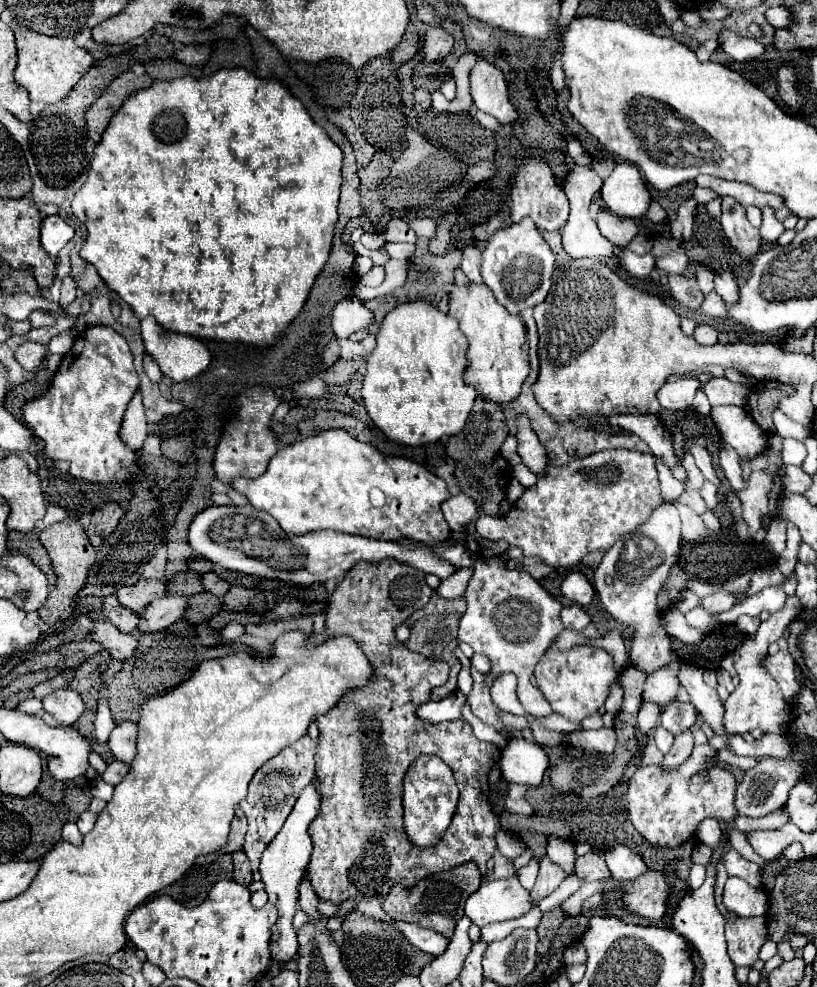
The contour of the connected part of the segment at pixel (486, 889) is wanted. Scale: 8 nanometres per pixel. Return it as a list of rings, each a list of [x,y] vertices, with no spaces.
[[[516,876],[482,882],[466,900],[466,916],[480,928],[490,922],[520,918],[528,910],[532,910],[530,896]]]

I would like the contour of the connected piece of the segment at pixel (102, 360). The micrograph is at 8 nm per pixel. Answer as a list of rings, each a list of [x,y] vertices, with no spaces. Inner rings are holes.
[[[90,326],[74,342],[72,350],[64,354],[48,390],[40,398],[34,398],[22,406],[24,422],[28,424],[32,434],[44,442],[44,452],[48,458],[66,460],[70,464],[70,476],[84,480],[88,484],[126,484],[128,480],[132,482],[136,478],[136,474],[140,472],[140,464],[138,452],[130,450],[122,442],[120,428],[128,402],[138,390],[140,378],[134,370],[128,342],[108,326]]]

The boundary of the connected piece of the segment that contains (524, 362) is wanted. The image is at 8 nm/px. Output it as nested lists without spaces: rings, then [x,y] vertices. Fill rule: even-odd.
[[[468,284],[468,286],[448,286],[450,292],[450,316],[460,322],[460,330],[470,342],[468,348],[468,360],[470,366],[466,370],[466,384],[476,388],[482,400],[490,400],[496,404],[510,404],[518,398],[524,380],[530,374],[530,360],[528,360],[528,338],[526,338],[526,326],[518,314],[510,314],[504,306],[496,302],[492,296],[492,290],[486,284]]]

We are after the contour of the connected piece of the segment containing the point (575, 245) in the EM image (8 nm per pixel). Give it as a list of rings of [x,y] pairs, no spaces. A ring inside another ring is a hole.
[[[578,164],[568,172],[568,176],[562,184],[562,188],[570,200],[570,218],[568,218],[566,226],[562,228],[562,246],[570,258],[602,258],[602,260],[606,260],[606,258],[618,256],[622,252],[620,248],[616,248],[612,242],[608,242],[600,234],[594,218],[590,216],[590,202],[592,202],[594,194],[602,188],[602,184],[604,182],[594,172],[594,168],[586,168],[586,166],[578,166]]]

